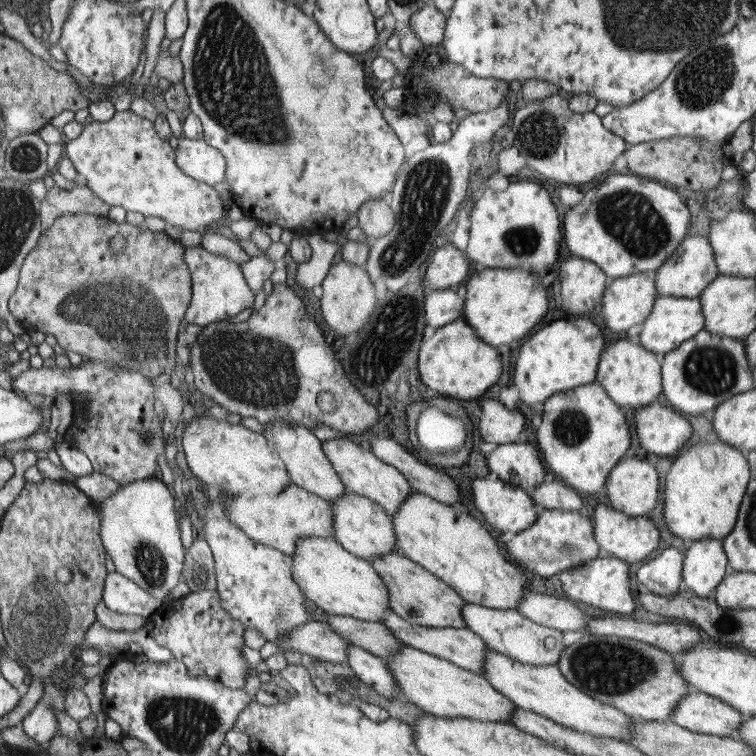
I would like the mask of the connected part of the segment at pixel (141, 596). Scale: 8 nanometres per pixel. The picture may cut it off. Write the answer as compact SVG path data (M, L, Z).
M118 571L108 572L105 578L102 603L120 614L135 614L149 619L157 613L162 604L151 594L139 588L135 581L122 576Z

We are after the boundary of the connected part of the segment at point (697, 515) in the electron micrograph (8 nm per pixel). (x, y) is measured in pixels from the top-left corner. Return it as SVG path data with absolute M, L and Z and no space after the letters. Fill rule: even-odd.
M720 440L692 446L676 458L664 478L662 508L672 534L694 542L701 539L724 540L736 526L736 518L750 483L746 456Z

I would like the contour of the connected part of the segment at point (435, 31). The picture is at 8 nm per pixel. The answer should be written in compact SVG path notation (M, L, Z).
M433 3L424 6L410 16L409 27L416 32L423 46L443 42L447 26L447 14L436 9Z

